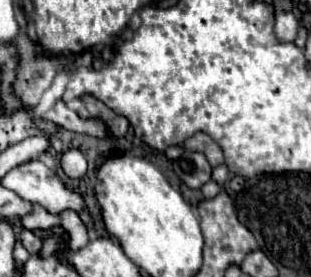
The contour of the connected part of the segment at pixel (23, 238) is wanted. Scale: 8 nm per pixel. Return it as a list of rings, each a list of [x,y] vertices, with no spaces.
[[[23,229],[23,231],[19,233],[19,241],[23,243],[23,247],[25,247],[29,253],[37,253],[37,251],[41,249],[41,239],[35,237],[29,229]]]

